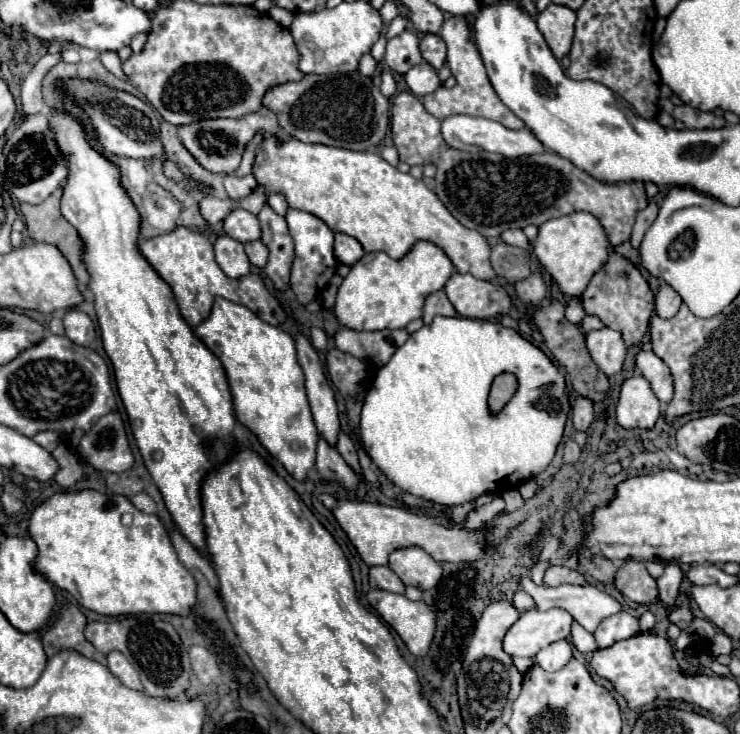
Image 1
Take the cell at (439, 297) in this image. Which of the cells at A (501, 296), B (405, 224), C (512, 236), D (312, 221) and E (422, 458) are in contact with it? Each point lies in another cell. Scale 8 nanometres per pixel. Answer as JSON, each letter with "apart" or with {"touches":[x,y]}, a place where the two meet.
{"A":{"touches":[449,301]},"B":"apart","C":"apart","D":"apart","E":{"touches":[440,315]}}

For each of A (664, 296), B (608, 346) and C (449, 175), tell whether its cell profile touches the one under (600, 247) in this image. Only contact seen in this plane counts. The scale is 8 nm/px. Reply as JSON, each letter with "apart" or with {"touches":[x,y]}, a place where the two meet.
{"A":"apart","B":"apart","C":{"touches":[589,214]}}

